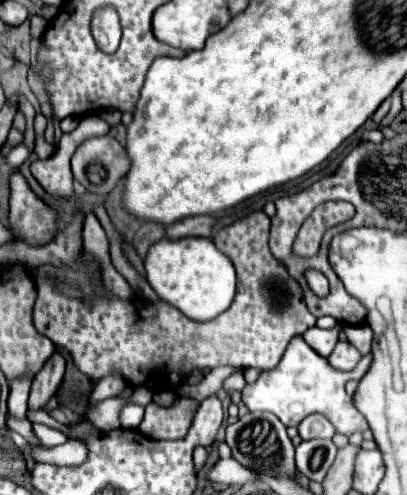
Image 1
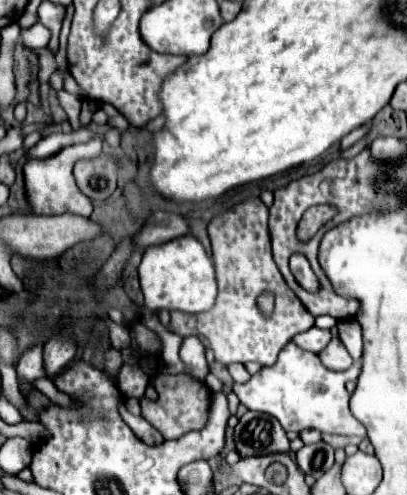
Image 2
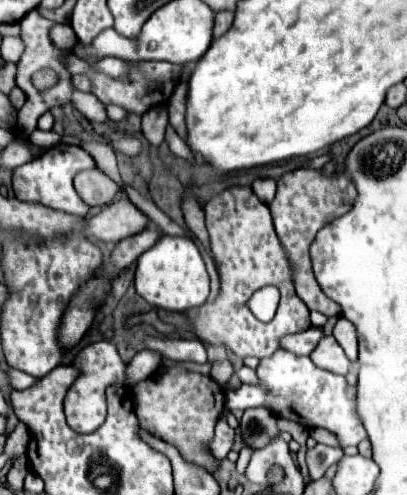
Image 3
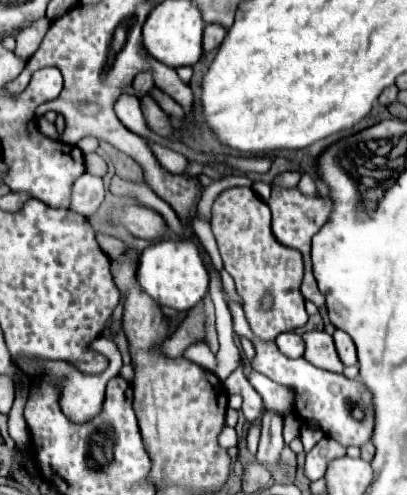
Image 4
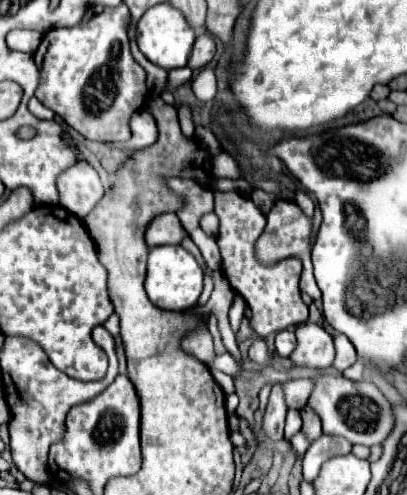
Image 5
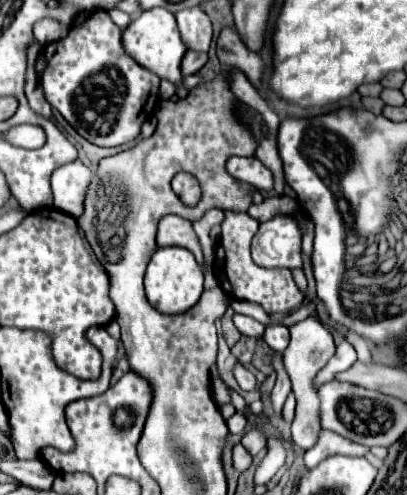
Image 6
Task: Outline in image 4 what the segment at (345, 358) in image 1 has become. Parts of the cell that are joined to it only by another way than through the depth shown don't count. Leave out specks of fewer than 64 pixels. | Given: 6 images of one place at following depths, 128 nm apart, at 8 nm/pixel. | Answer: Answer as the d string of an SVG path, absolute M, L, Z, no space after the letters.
M312 330L312 332L304 332L302 334L304 338L304 344L306 344L306 352L304 352L304 358L322 368L322 370L330 370L330 372L342 372L342 362L336 354L336 348L334 348L334 340L330 334L326 332L318 332L318 330Z

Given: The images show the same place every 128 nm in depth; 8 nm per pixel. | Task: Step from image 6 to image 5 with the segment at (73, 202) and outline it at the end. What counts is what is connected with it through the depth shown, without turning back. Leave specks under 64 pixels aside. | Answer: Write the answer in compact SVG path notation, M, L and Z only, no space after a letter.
M78 160L72 168L62 172L56 180L56 186L60 192L58 204L80 220L104 196L104 186L98 178L98 172L84 160Z

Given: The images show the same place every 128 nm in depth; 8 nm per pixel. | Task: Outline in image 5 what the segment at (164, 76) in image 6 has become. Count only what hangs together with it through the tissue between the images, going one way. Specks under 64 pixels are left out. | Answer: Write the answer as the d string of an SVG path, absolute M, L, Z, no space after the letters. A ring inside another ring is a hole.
M156 4L150 10L144 12L144 16L136 24L136 38L138 38L138 48L140 52L156 66L164 70L172 68L182 68L188 64L196 34L192 28L188 28L184 16L170 4ZM181 103L178 108L178 117L182 132L192 138L194 136L195 123L192 119L192 112L189 106L186 103Z

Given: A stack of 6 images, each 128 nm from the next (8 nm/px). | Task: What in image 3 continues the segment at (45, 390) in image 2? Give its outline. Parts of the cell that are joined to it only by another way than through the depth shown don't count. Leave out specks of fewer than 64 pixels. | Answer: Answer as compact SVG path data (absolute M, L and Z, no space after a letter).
M8 368L6 376L8 376L8 384L14 390L26 390L36 382L36 378L32 378L32 376L28 376L28 374L20 372L20 370L14 370L14 368Z

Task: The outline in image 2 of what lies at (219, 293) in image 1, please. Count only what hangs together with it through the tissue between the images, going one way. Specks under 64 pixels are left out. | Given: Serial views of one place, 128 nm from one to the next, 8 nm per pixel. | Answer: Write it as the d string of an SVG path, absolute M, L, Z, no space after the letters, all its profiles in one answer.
M178 236L166 244L150 246L138 266L140 288L144 294L144 304L150 310L180 310L188 314L206 312L216 300L216 276L214 264L206 256L202 244L194 236Z

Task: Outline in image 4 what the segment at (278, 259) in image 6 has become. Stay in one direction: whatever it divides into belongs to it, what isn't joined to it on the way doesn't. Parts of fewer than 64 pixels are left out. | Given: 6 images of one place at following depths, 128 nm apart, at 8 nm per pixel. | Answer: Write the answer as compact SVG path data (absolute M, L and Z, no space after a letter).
M274 188L272 196L268 200L268 206L272 210L272 234L282 246L296 248L304 256L304 282L302 282L302 296L306 300L312 300L318 308L324 306L324 296L320 294L316 280L312 276L312 262L310 262L310 240L312 236L322 228L322 224L328 220L332 212L332 202L330 198L320 198L320 196L304 196L298 192L298 188L286 190L286 188Z

